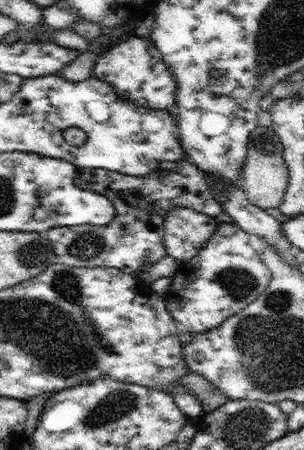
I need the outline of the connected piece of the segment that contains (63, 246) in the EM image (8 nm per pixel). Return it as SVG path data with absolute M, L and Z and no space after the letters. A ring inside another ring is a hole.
M190 159L173 162L167 167L158 166L155 172L142 178L106 169L79 168L75 185L111 200L116 216L106 226L54 226L45 233L56 256L68 266L110 266L134 274L142 265L158 262L166 254L163 224L166 214L175 206L187 206L211 217L216 217L223 211L203 170Z

